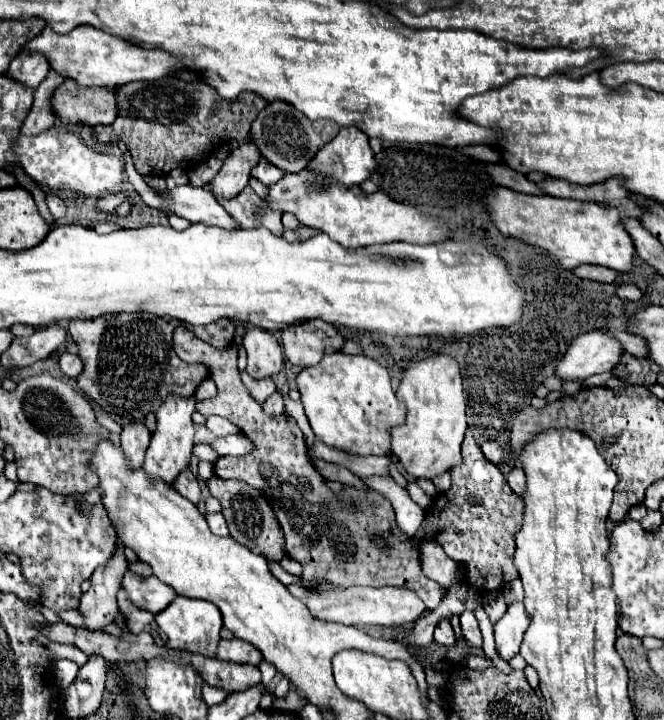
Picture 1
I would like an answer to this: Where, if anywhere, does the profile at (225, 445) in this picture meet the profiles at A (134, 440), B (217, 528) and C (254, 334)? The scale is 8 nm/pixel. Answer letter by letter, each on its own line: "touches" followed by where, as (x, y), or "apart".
A: apart
B: apart
C: apart

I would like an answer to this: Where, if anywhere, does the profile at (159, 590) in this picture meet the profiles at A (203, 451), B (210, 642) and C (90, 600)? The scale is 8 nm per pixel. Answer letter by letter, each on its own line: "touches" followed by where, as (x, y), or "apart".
A: apart
B: touches (167, 605)
C: touches (121, 579)

